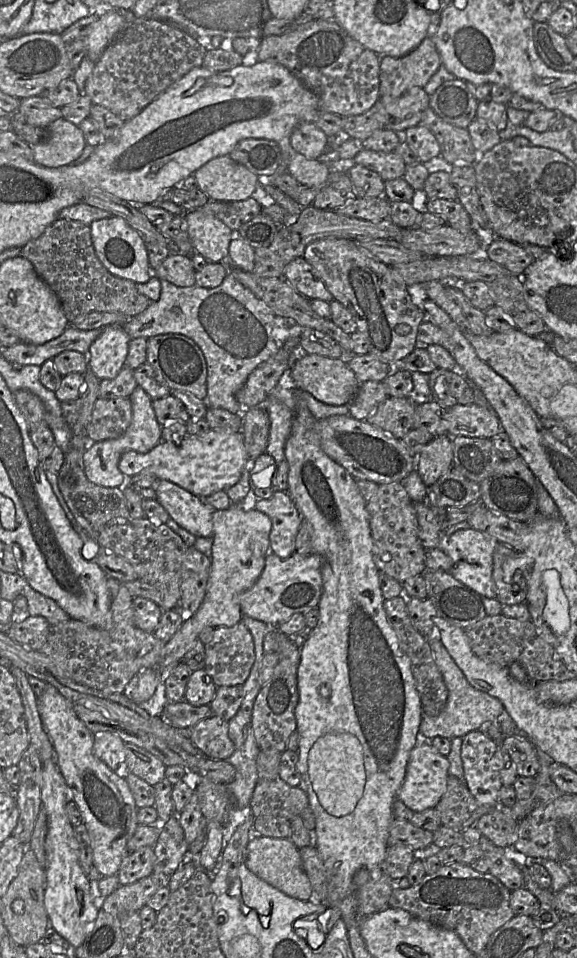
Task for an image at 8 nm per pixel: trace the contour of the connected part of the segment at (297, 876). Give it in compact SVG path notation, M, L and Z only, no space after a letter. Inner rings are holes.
M253 838L247 845L246 865L256 876L289 897L307 901L312 896L313 889L302 866L300 849L288 838Z

